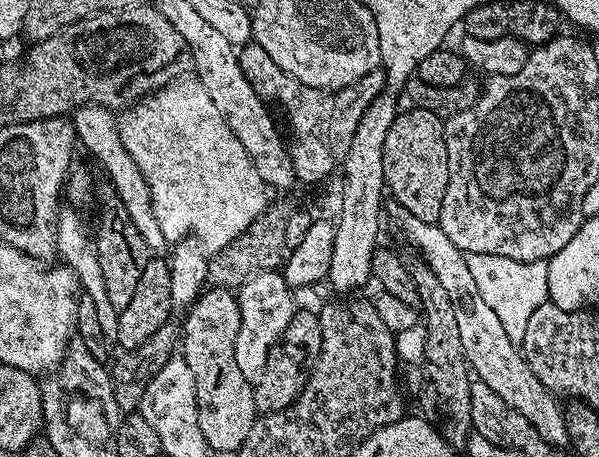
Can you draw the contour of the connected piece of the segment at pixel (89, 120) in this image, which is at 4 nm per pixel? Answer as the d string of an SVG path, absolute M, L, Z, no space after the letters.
M86 104L78 107L73 116L73 125L78 145L91 150L92 154L107 168L110 181L121 191L121 200L125 200L129 208L129 216L133 216L139 229L143 230L151 242L161 237L156 229L155 218L152 217L153 208L148 204L147 185L133 156L125 148L121 140L121 132L116 124L116 117L103 106Z

